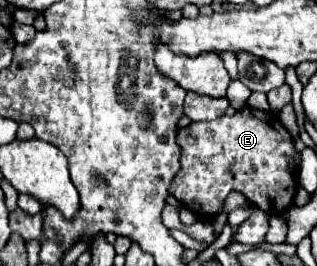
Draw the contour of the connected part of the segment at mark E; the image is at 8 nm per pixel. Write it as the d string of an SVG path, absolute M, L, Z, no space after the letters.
M245 107L239 109L233 117L223 115L213 121L191 123L189 127L179 129L177 139L181 147L181 169L179 175L175 175L175 181L171 181L169 195L173 195L181 205L191 209L201 221L211 223L213 217L223 213L223 203L231 191L243 193L253 207L263 209L267 215L281 215L293 205L299 187L297 173L293 173L293 167L299 167L301 155L293 145L293 137L281 125L277 115Z

